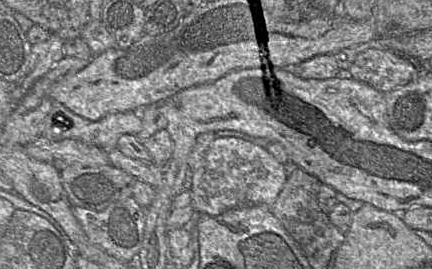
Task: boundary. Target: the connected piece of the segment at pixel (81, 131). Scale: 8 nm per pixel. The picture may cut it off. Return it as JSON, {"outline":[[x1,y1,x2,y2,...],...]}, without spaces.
{"outline":[[54,101,44,121,42,121,41,136,55,141,76,139,103,150,111,150,117,147,118,140,122,135,136,136,141,131,141,128,140,111,108,114,100,120,93,121,75,114,61,103]]}

